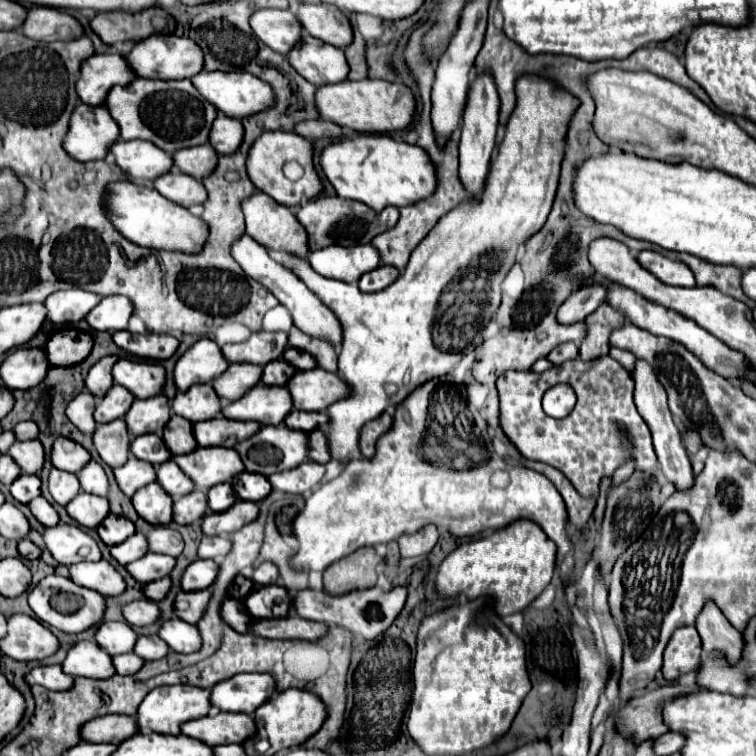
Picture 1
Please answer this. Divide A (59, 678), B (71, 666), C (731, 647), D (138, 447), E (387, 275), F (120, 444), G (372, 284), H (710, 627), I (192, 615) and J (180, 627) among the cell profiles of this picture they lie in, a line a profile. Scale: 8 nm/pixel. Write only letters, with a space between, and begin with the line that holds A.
A
B
C H
D
E G
F
I
J

